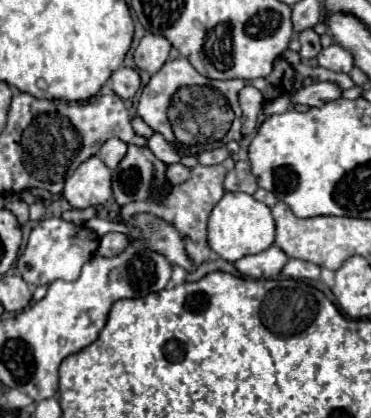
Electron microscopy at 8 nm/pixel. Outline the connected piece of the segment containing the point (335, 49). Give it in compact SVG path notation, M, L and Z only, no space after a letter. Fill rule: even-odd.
M330 44L328 48L322 48L316 56L318 64L332 70L332 72L350 72L354 68L354 56L350 50L342 48L340 44Z

